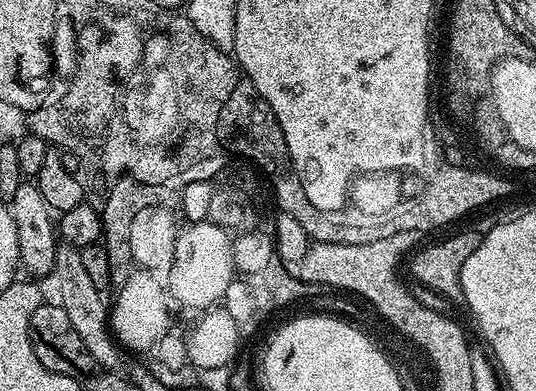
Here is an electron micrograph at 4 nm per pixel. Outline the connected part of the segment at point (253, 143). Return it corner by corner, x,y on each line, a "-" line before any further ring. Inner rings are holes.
243,78
237,86
233,86
233,94
229,94
229,102
221,106
221,114
217,118
217,134
228,153
235,156
244,156
247,160
252,160
265,175
271,179
271,188
275,191
275,200
279,203
279,212
289,218
294,218
305,230
308,238
316,244
333,242
334,244
364,244
373,242
371,236
375,232
363,232
363,228
345,228
341,232
343,236
337,236
337,222
333,222
309,198
305,198
305,190
301,182
296,178
291,167
291,157
287,155
287,143
285,134
269,102
265,100
254,88
251,81

